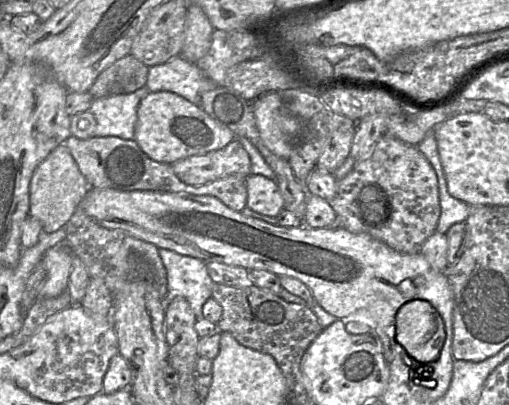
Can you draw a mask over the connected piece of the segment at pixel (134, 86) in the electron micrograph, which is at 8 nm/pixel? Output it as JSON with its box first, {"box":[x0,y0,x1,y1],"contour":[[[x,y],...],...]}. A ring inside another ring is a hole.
{"box":[88,54,148,99],"contour":[[[131,54],[103,70],[88,92],[93,99],[132,93],[145,86],[148,67]]]}

